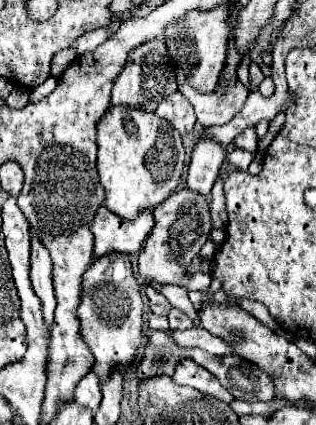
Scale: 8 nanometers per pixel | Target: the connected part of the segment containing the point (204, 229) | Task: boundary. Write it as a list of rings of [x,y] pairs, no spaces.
[[[182,189],[172,193],[160,207],[154,209],[154,229],[144,241],[144,249],[138,255],[138,273],[146,285],[152,281],[160,285],[178,285],[186,275],[186,267],[200,253],[210,233],[210,203],[200,193]]]

